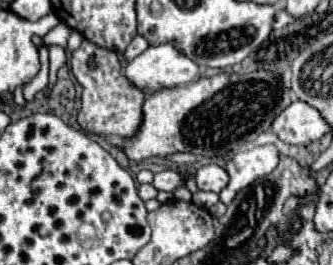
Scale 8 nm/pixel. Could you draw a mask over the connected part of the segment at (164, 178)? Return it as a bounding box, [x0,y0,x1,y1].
[154,170,184,192]

